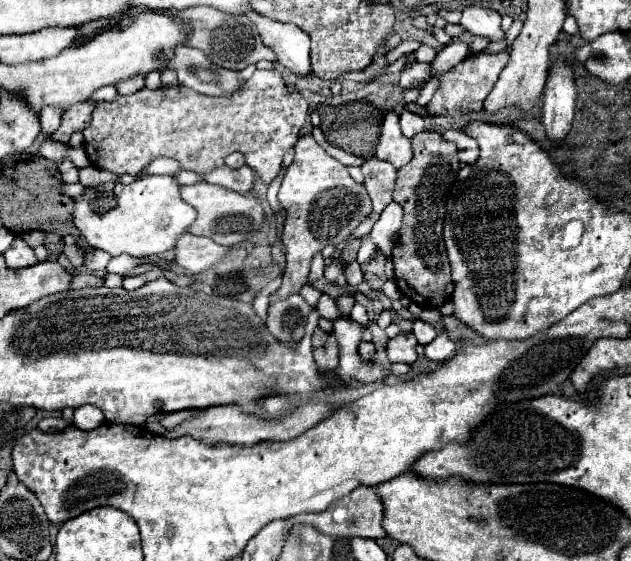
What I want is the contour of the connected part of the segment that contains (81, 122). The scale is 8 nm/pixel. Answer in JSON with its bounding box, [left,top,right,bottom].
[52,100,96,144]

